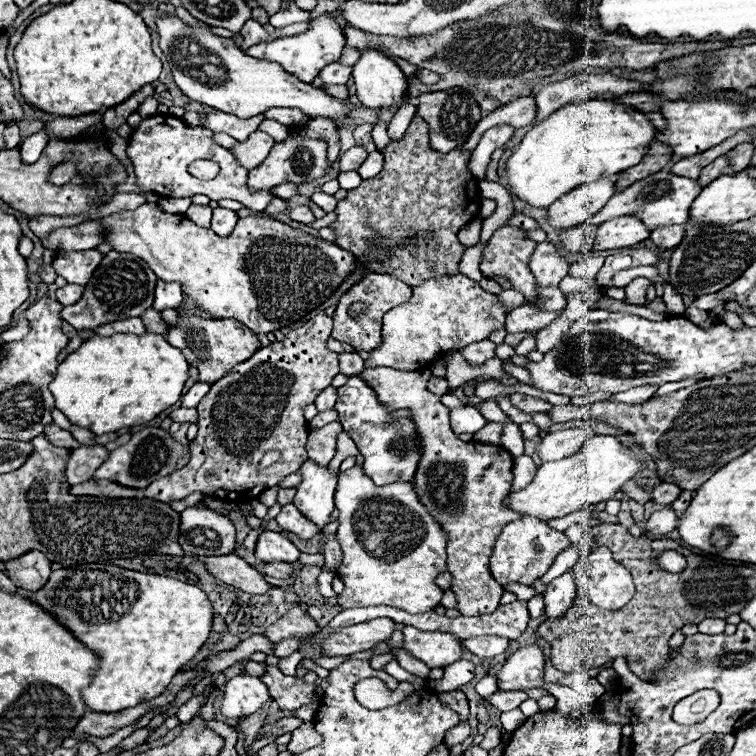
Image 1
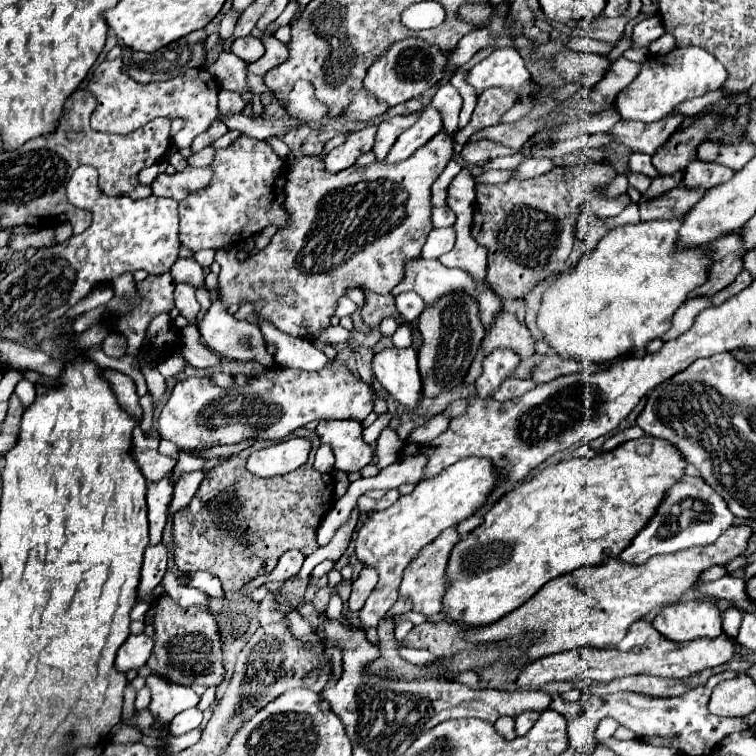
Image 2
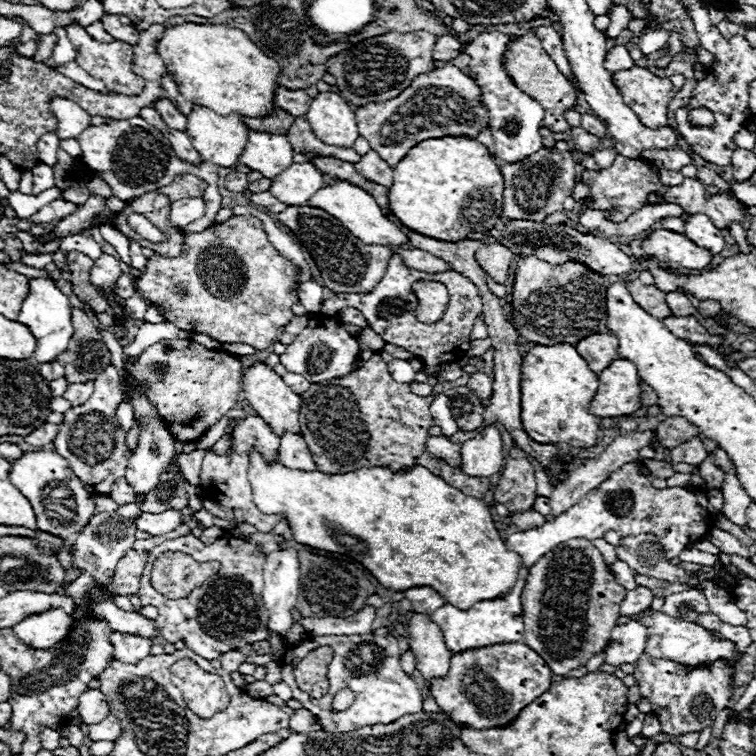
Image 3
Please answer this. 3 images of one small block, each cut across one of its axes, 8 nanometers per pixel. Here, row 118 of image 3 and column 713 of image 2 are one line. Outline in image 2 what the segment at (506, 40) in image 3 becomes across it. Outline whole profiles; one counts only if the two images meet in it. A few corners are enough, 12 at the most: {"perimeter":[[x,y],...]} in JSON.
{"perimeter":[[684,476],[620,554],[708,546],[734,514],[702,478]]}

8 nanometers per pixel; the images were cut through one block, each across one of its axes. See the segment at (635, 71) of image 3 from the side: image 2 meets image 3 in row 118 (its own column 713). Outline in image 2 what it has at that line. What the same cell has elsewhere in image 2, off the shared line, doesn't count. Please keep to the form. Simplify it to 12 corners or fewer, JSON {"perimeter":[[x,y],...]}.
{"perimeter":[[646,620],[612,650],[576,648],[522,668],[516,688],[688,678],[734,658],[732,640],[670,642]]}

